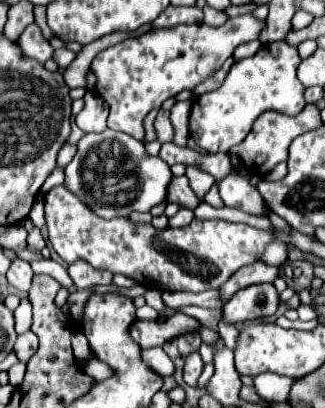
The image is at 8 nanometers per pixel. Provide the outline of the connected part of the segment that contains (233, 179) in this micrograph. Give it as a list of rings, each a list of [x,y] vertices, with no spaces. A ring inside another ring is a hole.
[[[231,174],[223,180],[219,180],[217,184],[219,184],[219,192],[221,192],[225,206],[239,208],[243,212],[249,212],[249,214],[255,214],[261,218],[269,216],[269,212],[271,212],[269,206],[265,204],[259,190],[255,186],[251,186],[245,176]]]

